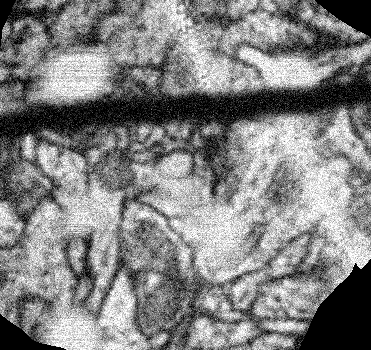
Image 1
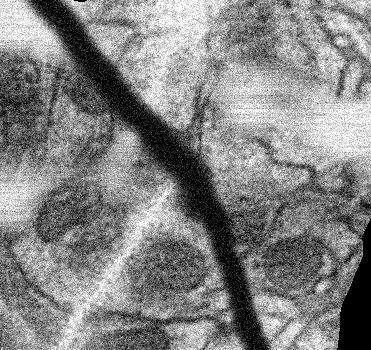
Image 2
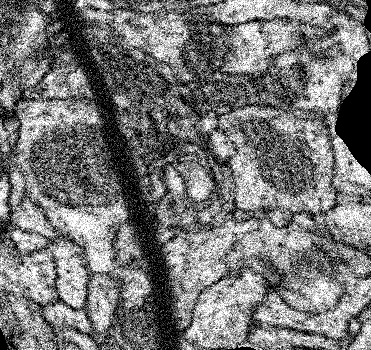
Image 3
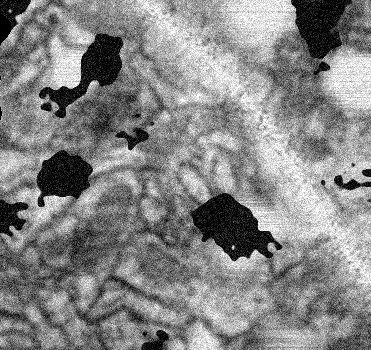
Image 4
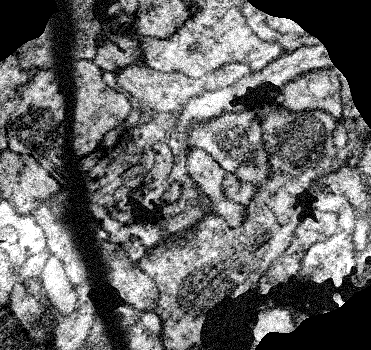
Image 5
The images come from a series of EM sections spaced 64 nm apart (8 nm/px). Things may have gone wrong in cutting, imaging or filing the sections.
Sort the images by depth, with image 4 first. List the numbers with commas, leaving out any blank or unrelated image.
4, 1, 5, 2, 3

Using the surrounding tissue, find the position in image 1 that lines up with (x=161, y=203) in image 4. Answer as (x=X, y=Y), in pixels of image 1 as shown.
(x=181, y=212)

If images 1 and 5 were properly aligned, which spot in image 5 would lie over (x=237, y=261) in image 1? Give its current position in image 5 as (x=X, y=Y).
(x=276, y=231)

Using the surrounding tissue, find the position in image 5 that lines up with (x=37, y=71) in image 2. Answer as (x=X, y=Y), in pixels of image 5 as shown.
(x=12, y=229)

